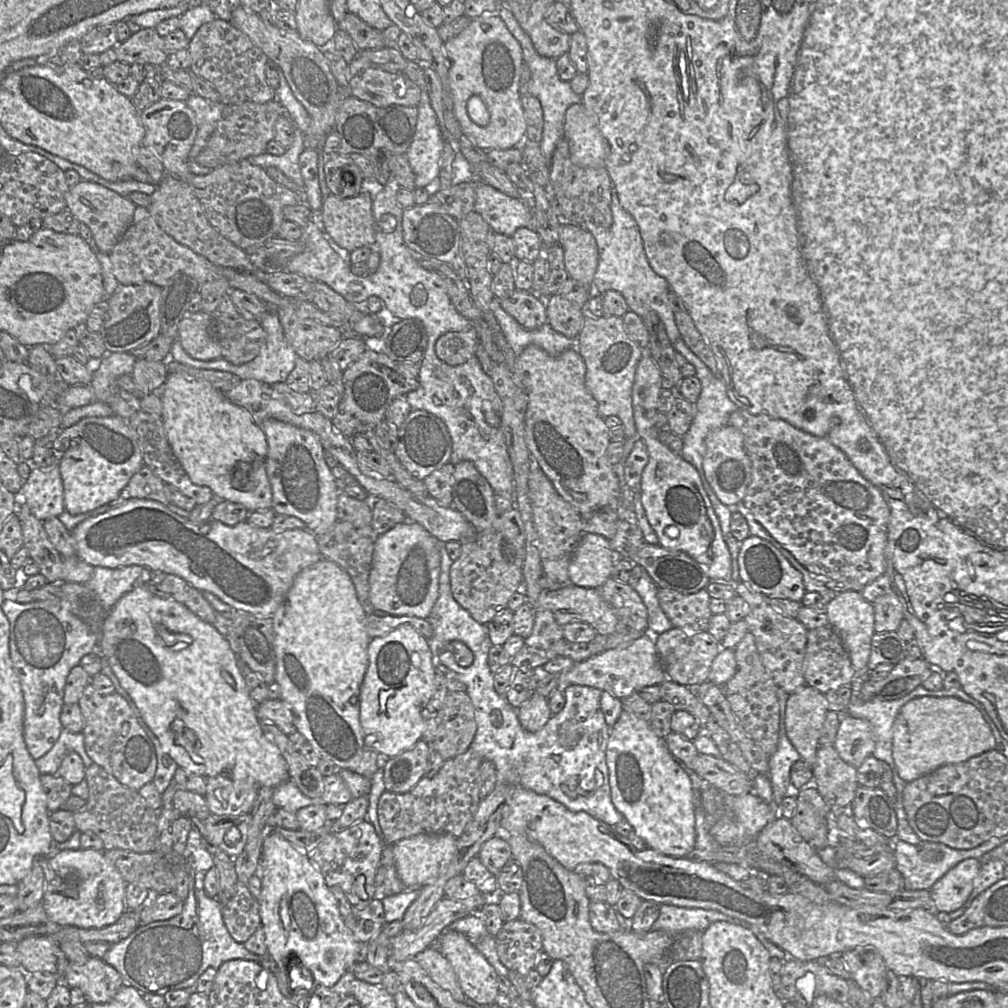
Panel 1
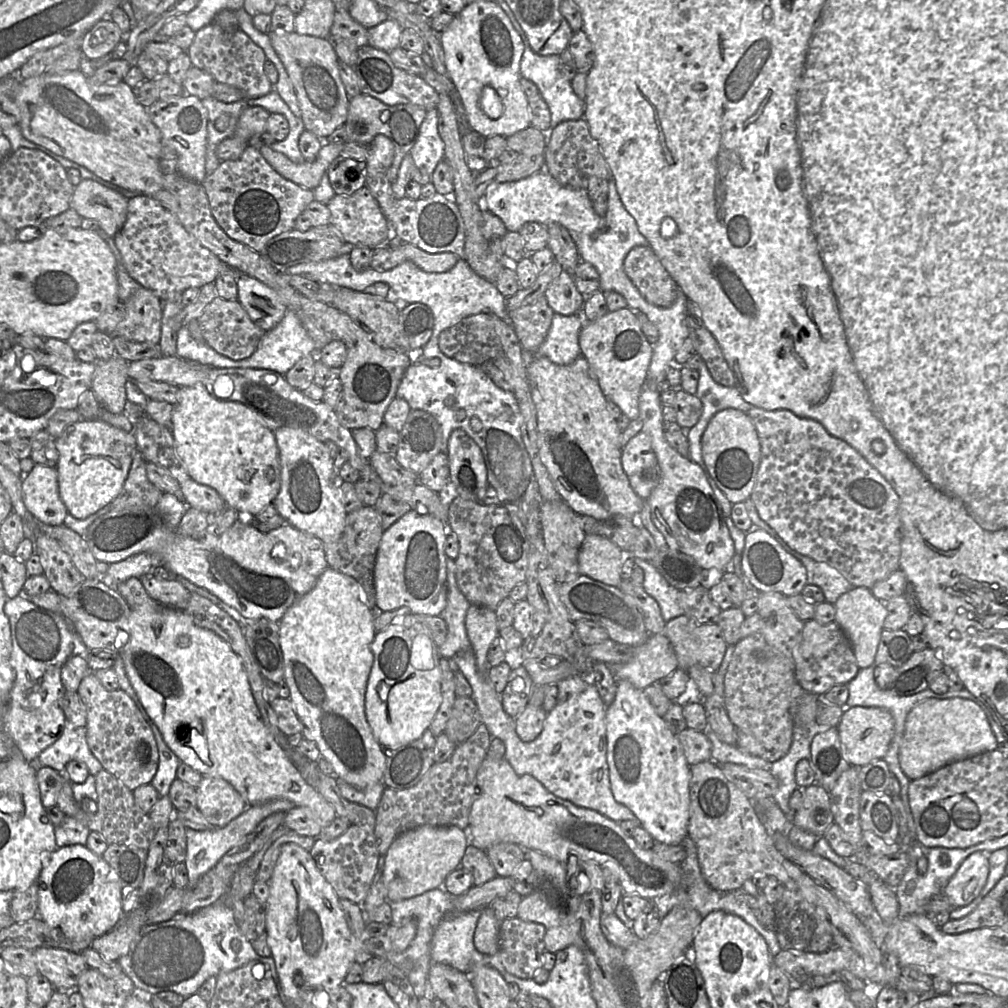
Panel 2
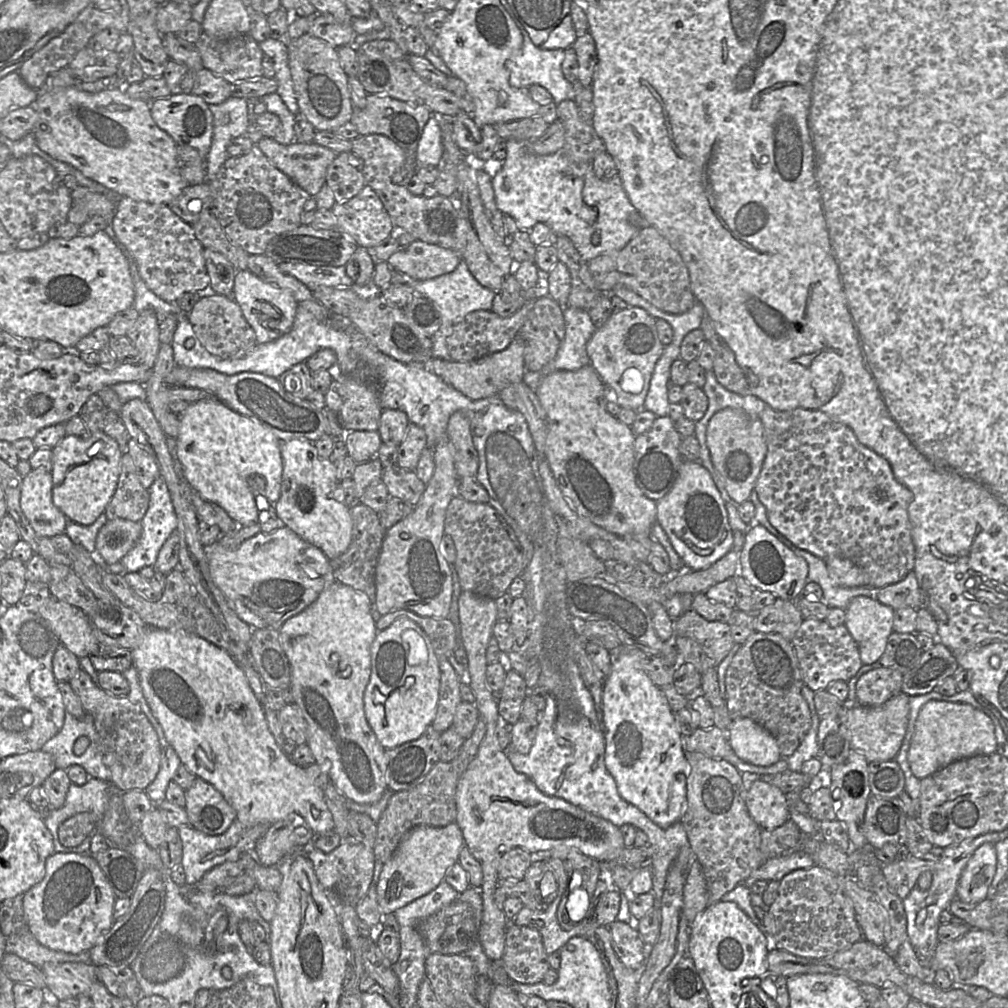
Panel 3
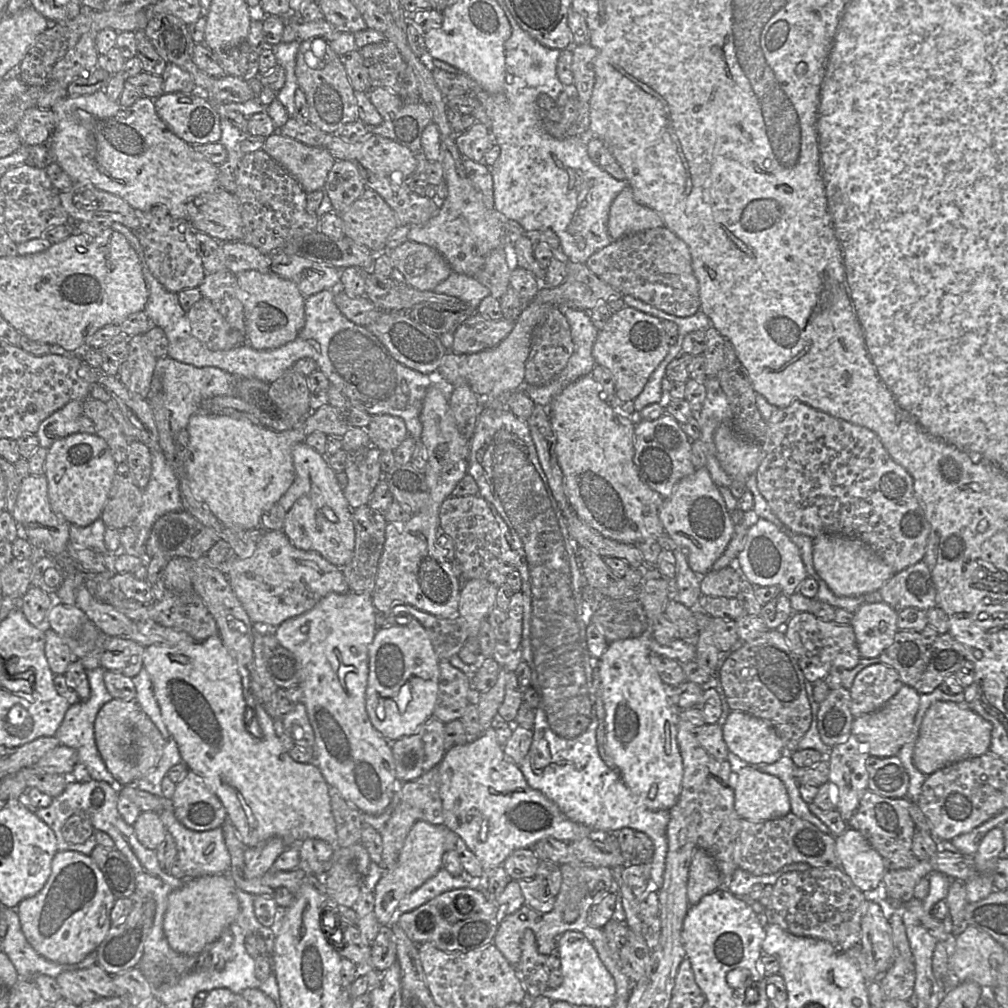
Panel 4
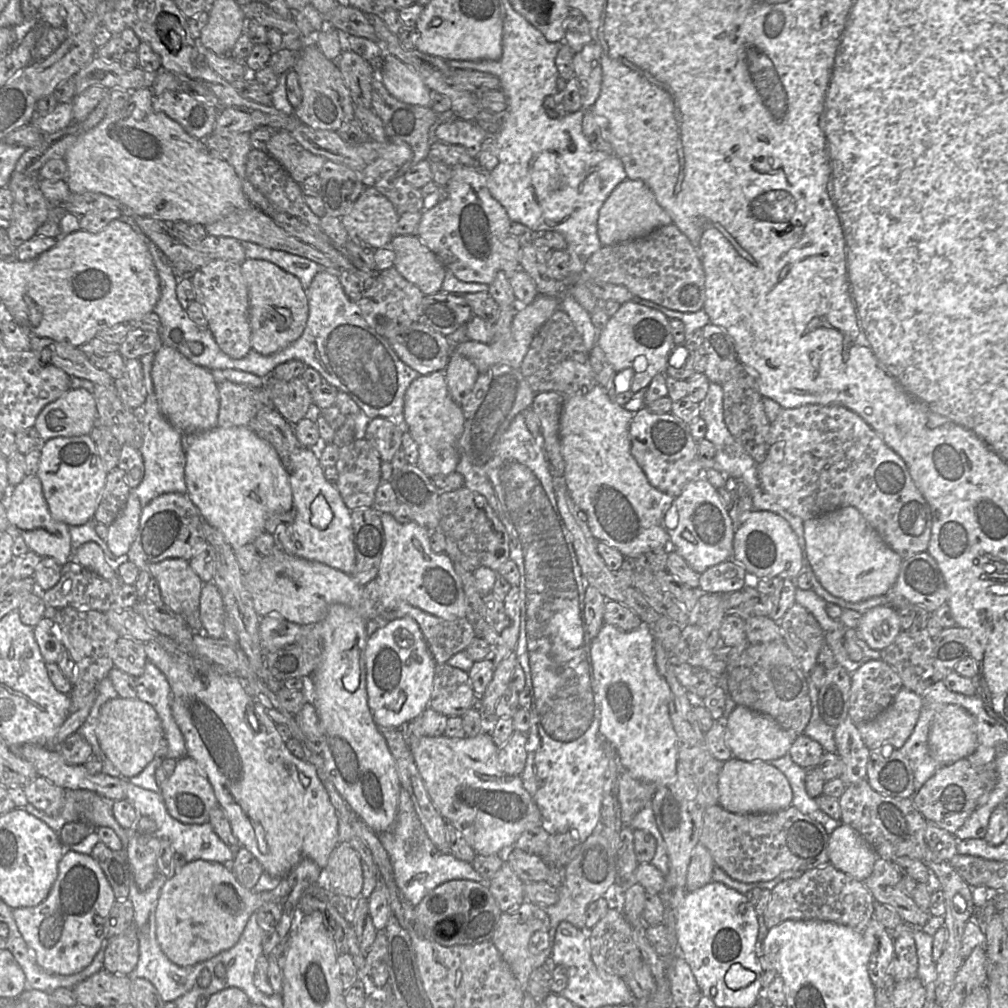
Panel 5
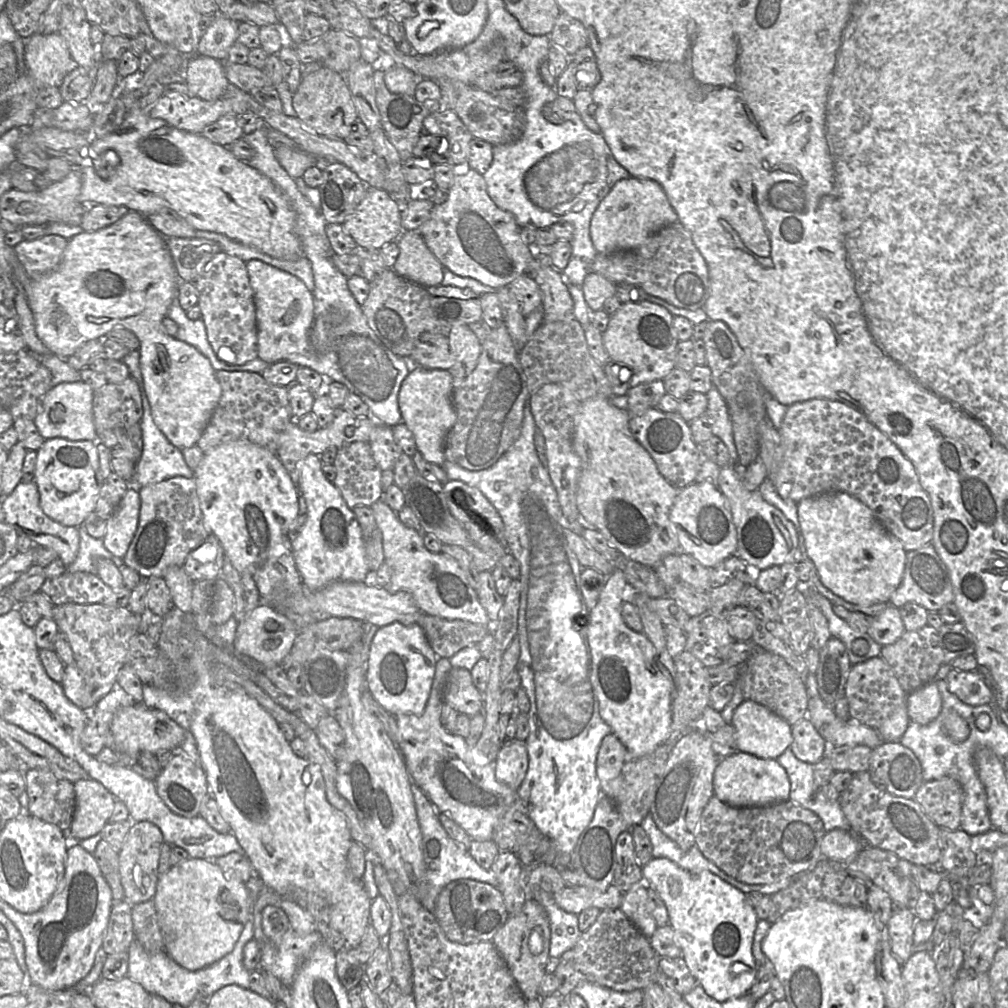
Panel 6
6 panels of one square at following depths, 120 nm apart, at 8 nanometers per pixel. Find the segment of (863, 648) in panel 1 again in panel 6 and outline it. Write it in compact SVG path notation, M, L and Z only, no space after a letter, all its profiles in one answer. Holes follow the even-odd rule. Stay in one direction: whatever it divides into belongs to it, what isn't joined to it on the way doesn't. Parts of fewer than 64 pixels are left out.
M889 605L878 615L870 625L867 633L881 646L893 644L906 631L899 608Z

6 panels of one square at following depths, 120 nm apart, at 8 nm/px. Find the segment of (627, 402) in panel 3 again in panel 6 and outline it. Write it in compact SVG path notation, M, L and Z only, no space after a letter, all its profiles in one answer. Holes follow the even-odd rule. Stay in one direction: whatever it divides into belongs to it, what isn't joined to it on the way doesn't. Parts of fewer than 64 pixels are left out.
M649 301L621 304L620 308L610 316L608 327L602 334L603 345L611 360L623 363L632 371L628 381L630 387L664 380L675 368L676 347L679 339L673 326L673 317L666 308Z

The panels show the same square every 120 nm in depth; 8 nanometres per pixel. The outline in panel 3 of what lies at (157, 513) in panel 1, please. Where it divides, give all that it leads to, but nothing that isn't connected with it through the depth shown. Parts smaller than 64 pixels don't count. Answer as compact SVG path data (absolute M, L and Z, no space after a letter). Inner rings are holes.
M108 520L97 534L95 556L103 564L120 562L135 545L141 529L140 522ZM287 526L271 533L260 532L242 542L235 550L228 550L216 541L204 546L204 551L213 582L226 596L239 618L252 629L280 630L286 620L311 605L335 581L330 560L322 550L303 540Z

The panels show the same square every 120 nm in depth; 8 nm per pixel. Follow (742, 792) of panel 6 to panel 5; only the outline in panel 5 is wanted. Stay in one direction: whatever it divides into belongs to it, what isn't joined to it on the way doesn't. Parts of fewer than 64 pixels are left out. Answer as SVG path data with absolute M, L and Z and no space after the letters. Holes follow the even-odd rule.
M735 757L723 763L718 780L719 804L736 814L772 813L792 804L792 789L785 775L762 760L742 761Z

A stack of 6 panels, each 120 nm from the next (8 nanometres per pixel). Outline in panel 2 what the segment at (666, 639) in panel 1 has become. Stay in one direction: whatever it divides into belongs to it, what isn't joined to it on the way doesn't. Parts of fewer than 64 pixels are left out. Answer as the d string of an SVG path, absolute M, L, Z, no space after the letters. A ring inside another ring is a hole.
M681 615L666 622L663 634L669 639L680 669L700 665L717 671L728 644L718 624L701 624Z

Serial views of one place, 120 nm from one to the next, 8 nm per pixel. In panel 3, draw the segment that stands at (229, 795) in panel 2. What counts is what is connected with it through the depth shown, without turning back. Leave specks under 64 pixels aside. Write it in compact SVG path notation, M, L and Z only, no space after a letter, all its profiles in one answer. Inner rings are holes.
M196 777L190 788L185 790L185 811L189 825L208 835L224 833L236 819L236 811L225 800L223 795L210 783Z

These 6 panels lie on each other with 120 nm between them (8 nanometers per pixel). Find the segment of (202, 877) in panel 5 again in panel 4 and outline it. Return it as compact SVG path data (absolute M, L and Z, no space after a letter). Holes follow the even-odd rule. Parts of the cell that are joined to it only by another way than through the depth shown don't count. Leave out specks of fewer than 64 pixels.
M216 874L193 878L172 891L163 919L163 931L172 950L182 955L196 955L215 942L239 913L236 889L228 874Z

